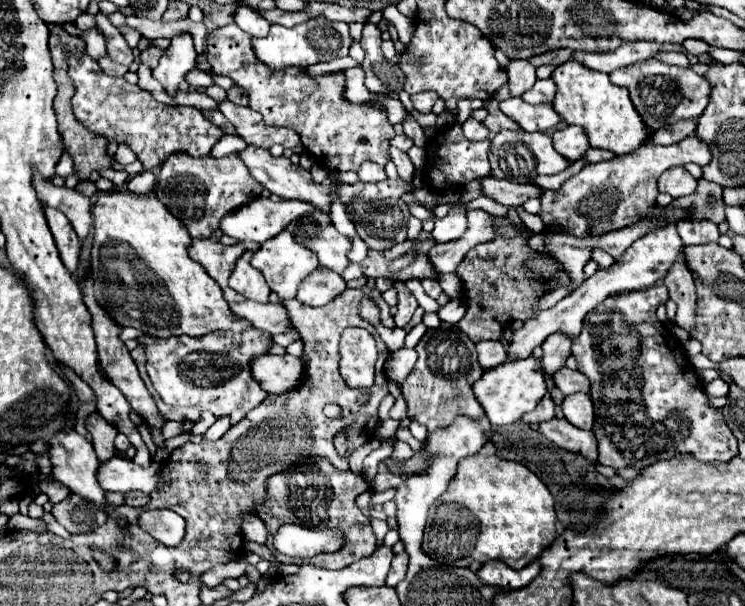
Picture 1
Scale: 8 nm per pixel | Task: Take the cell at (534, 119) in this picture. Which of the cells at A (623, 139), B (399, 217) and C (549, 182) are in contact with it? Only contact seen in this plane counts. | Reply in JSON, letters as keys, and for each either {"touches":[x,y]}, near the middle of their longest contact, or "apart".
{"A":{"touches":[556,111]},"B":"apart","C":"apart"}

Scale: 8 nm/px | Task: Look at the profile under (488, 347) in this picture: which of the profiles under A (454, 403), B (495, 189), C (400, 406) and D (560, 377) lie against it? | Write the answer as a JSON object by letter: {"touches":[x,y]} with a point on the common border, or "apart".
{"A":{"touches":[478,358]},"B":"apart","C":"apart","D":"apart"}

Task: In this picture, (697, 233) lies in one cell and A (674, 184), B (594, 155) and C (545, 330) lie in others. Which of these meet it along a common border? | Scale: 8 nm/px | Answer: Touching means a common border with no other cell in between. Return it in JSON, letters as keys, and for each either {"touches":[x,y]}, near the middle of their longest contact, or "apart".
{"A":"apart","B":"apart","C":{"touches":[679,235]}}

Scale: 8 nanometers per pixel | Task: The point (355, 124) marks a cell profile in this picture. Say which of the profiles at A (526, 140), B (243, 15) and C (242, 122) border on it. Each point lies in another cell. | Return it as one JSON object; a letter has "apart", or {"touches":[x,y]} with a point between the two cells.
{"A":"apart","B":{"touches":[242,28]},"C":{"touches":[275,125]}}

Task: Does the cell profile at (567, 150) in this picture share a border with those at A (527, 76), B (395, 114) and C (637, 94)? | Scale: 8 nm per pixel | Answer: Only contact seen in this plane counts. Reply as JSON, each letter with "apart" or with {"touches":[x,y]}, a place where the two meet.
{"A":"apart","B":"apart","C":"apart"}

